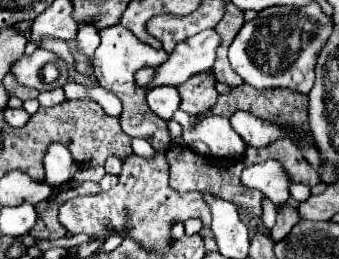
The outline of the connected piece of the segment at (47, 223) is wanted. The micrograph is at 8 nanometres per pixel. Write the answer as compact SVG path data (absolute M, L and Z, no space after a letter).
M70 180L66 184L56 186L54 192L56 192L54 196L50 196L46 202L40 202L36 206L38 220L36 220L34 228L30 230L30 234L34 238L40 238L40 240L56 240L56 238L66 236L66 228L58 222L58 208L68 198L72 198L72 192L100 192L100 188L94 182L76 182L76 180Z

